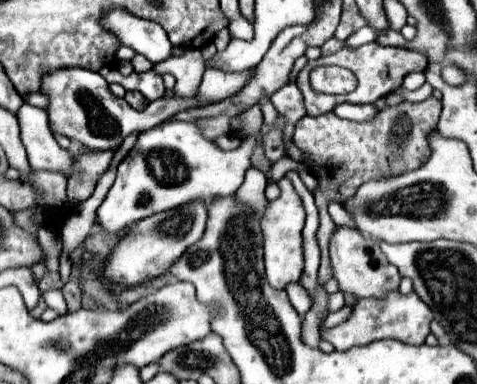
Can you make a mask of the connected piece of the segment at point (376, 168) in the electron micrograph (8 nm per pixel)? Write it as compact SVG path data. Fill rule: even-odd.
M430 96L424 102L400 102L394 108L384 108L380 110L380 114L364 124L356 124L350 120L342 120L338 118L334 112L330 114L322 114L318 118L310 118L304 116L302 120L298 120L296 128L294 128L294 144L306 152L310 158L306 160L306 164L310 166L312 174L318 178L318 192L316 192L316 206L320 212L320 226L317 231L318 246L322 252L322 262L320 262L320 270L318 270L318 294L316 294L316 302L312 306L312 310L304 316L302 320L302 342L310 348L318 348L320 344L320 332L318 332L318 320L322 314L326 314L326 298L328 294L324 292L322 284L326 280L330 280L330 258L329 258L329 240L336 228L332 218L325 218L326 204L328 200L336 200L342 204L342 198L350 198L350 194L354 194L354 190L362 184L368 182L370 178L380 178L380 176L390 176L390 174L400 174L400 170L414 170L418 166L422 166L422 162L426 162L430 158L430 132L434 130L434 126L438 124L438 116L440 116L440 100L436 100L434 96Z

